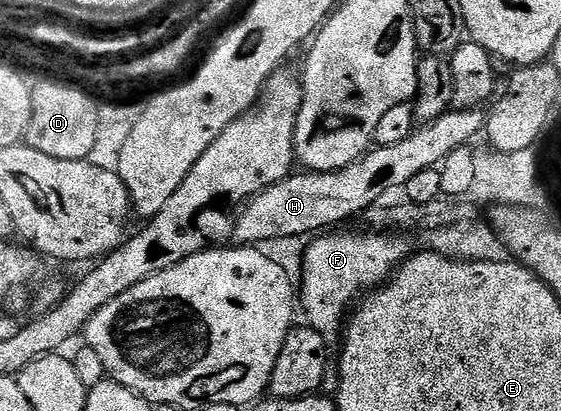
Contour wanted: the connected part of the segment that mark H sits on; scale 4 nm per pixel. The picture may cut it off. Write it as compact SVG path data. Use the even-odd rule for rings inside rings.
M472 108L461 110L451 110L445 112L436 122L419 127L410 133L409 140L396 142L396 146L384 146L383 148L374 146L366 155L347 168L341 168L336 172L312 172L309 170L299 171L291 174L278 184L273 184L271 188L266 188L259 196L254 197L237 213L232 231L232 240L238 246L257 246L265 239L286 238L288 235L322 234L333 224L342 224L345 220L350 220L353 216L361 217L364 212L374 205L377 205L389 192L405 189L410 178L415 177L420 171L429 168L437 169L442 161L458 147L464 147L474 142L477 136L481 137L484 132L484 116L481 111Z

